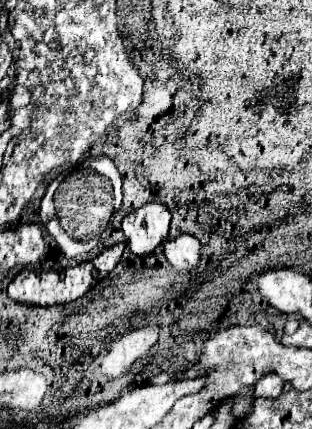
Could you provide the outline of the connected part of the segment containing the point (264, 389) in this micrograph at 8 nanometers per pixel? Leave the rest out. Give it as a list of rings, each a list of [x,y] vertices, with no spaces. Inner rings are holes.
[[[266,374],[266,376],[262,376],[260,382],[256,384],[256,396],[278,398],[282,386],[284,386],[284,382],[280,382],[280,376],[278,376],[278,374]]]

